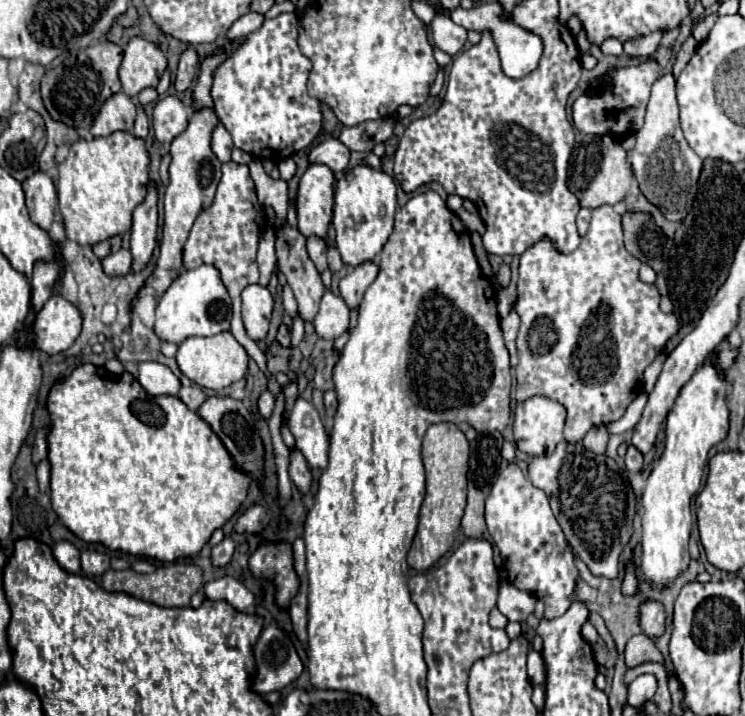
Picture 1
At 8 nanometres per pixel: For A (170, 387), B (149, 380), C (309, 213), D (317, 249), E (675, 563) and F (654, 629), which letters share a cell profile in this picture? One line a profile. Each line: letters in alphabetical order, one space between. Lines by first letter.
A B
C
D
E
F

